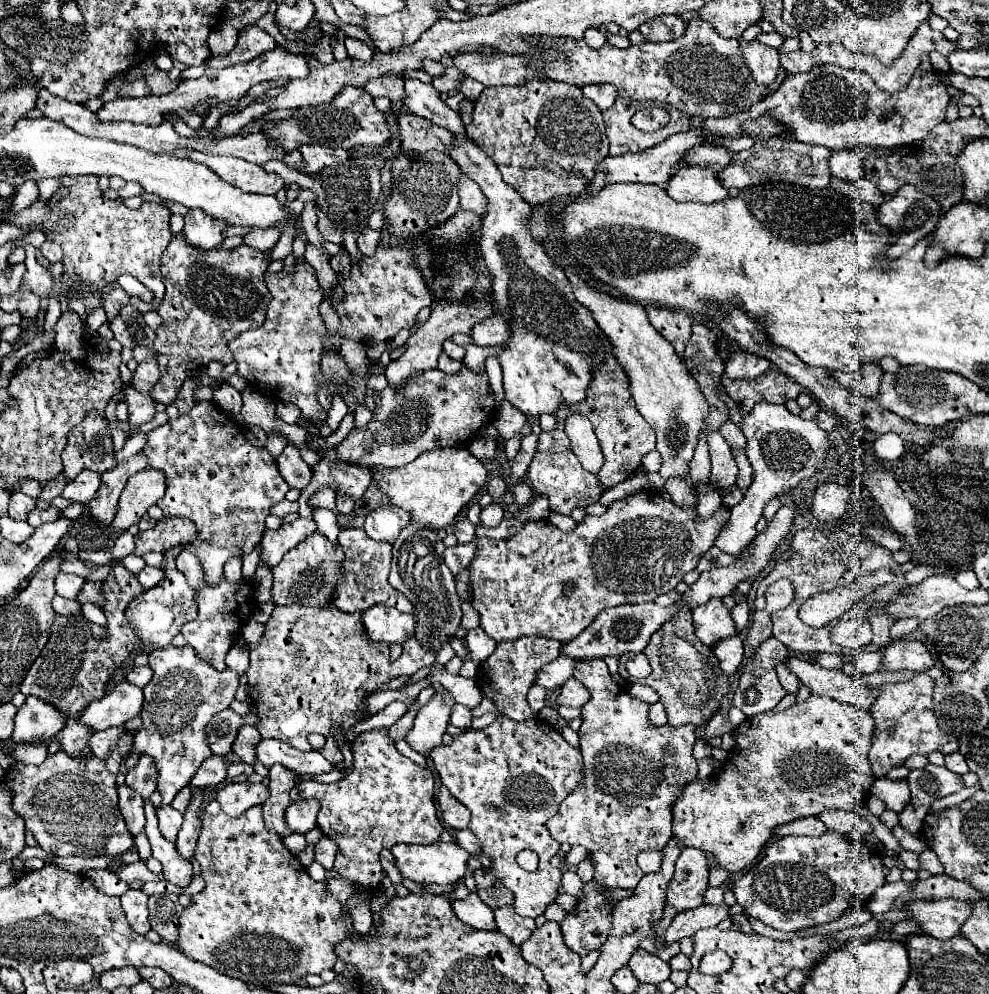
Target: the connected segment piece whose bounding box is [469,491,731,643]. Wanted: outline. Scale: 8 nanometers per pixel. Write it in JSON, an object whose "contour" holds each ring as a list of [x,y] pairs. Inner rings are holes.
{"contour":[[[641,491],[611,503],[601,517],[585,517],[571,533],[559,531],[549,521],[529,521],[511,539],[495,541],[479,537],[479,553],[471,561],[469,571],[473,581],[471,605],[481,615],[481,629],[495,641],[513,641],[521,635],[541,635],[569,643],[589,627],[603,609],[623,603],[655,601],[655,597],[673,591],[675,585],[697,567],[701,555],[713,547],[715,537],[729,519],[729,511],[729,505],[721,505],[713,517],[697,521],[695,507],[681,509],[657,491]],[[567,581],[575,581],[579,587],[565,593],[563,583]]]}

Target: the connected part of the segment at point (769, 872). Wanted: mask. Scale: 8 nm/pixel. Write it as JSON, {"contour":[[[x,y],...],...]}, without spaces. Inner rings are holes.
{"contour":[[[827,831],[821,837],[773,841],[765,857],[733,885],[733,895],[745,915],[779,931],[799,931],[839,919],[855,903],[869,901],[883,885],[883,863],[877,851],[849,841],[847,835]]]}

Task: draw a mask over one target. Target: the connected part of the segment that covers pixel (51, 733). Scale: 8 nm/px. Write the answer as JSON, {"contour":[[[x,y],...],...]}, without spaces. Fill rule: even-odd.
{"contour":[[[29,695],[15,715],[15,743],[39,743],[49,741],[65,727],[65,713],[57,707],[39,701],[39,697]]]}

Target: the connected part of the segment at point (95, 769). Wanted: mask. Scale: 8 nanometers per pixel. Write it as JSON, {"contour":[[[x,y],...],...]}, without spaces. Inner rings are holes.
{"contour":[[[57,751],[49,755],[41,765],[25,765],[15,763],[7,769],[7,773],[1,779],[13,793],[13,811],[25,821],[27,831],[31,831],[37,839],[37,843],[57,857],[93,857],[93,855],[105,855],[105,851],[111,851],[111,855],[121,855],[123,851],[129,851],[133,847],[133,837],[127,831],[127,825],[119,813],[117,807],[117,783],[115,775],[111,775],[105,767],[105,763],[97,757],[87,757],[85,761],[77,761],[77,757],[69,757],[65,751]]]}

